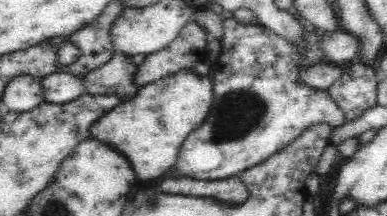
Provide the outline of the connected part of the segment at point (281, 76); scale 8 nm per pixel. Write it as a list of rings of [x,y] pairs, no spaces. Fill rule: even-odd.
[[[234,16],[222,23],[221,52],[216,62],[211,64],[210,78],[213,85],[213,102],[204,120],[194,131],[188,134],[180,149],[180,157],[176,161],[176,171],[194,179],[226,179],[240,175],[246,169],[259,165],[280,149],[291,144],[304,129],[316,123],[328,123],[338,127],[346,123],[344,110],[338,107],[334,98],[323,89],[310,87],[300,80],[298,73],[306,67],[322,62],[324,52],[320,50],[322,30],[310,33],[306,30],[307,48],[298,50],[292,42],[276,34],[262,25],[244,25]]]

